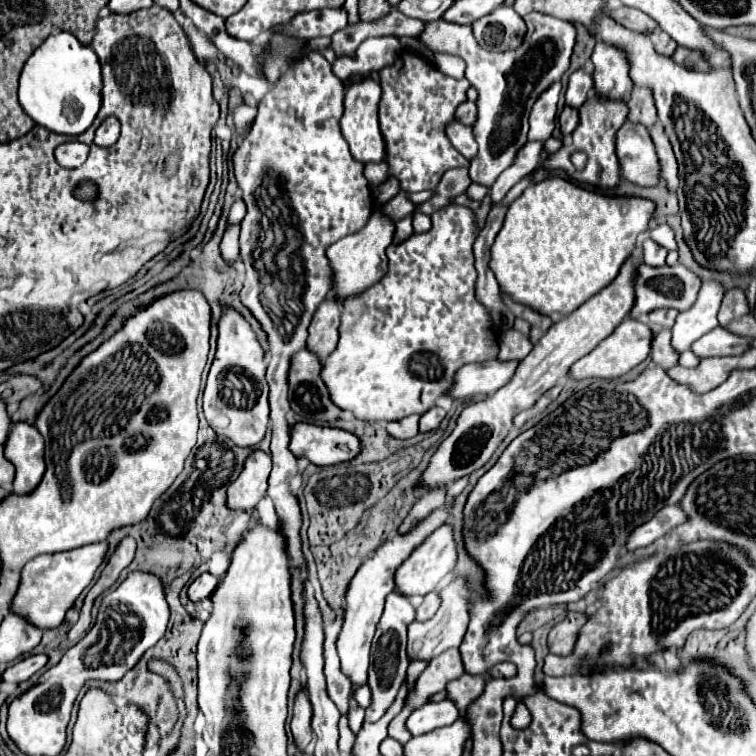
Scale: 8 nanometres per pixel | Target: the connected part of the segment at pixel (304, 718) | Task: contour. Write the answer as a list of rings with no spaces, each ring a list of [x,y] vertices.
[[[302,689],[296,697],[296,703],[294,703],[294,715],[292,715],[292,721],[290,721],[290,729],[292,729],[292,737],[294,737],[294,743],[300,751],[306,751],[310,741],[312,741],[312,727],[310,727],[310,721],[312,721],[312,705],[306,697],[306,689]]]

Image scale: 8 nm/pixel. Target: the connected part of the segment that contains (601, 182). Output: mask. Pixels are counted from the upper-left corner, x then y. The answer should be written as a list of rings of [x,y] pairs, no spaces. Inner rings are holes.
[[[590,93],[588,101],[580,107],[580,123],[572,133],[572,143],[568,141],[558,153],[550,155],[550,159],[544,161],[544,167],[548,167],[550,171],[562,169],[576,183],[594,185],[598,189],[616,189],[620,185],[620,163],[616,157],[616,131],[626,121],[626,115],[628,115],[628,107],[624,101],[610,101]],[[572,151],[586,151],[588,163],[582,171],[572,169],[572,163],[570,163]]]

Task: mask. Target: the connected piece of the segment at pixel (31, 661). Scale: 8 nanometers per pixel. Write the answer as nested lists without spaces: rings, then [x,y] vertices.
[[[44,653],[28,655],[28,657],[16,661],[14,665],[10,665],[4,671],[4,681],[8,681],[8,683],[22,683],[22,681],[30,679],[36,671],[40,671],[46,663],[48,663],[48,655],[44,655]]]

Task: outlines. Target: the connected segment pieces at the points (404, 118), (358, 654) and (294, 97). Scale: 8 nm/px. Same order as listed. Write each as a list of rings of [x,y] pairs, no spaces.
[[[402,49],[402,57],[398,57],[394,65],[378,71],[378,79],[382,85],[382,99],[378,103],[380,107],[378,123],[382,129],[382,137],[386,141],[384,161],[388,163],[390,177],[396,177],[400,181],[402,191],[406,193],[432,191],[438,185],[444,171],[470,165],[470,161],[462,157],[446,137],[446,125],[454,121],[454,109],[466,101],[466,91],[470,89],[470,83],[466,79],[452,79],[444,75],[438,67],[430,65],[430,61],[422,61],[418,53],[406,53],[404,49]]]
[[[452,499],[446,501],[446,505],[438,507],[430,517],[426,517],[422,523],[418,523],[416,529],[412,529],[408,535],[396,535],[394,539],[388,539],[386,543],[382,543],[376,553],[372,557],[368,557],[360,569],[356,571],[356,575],[352,577],[346,595],[344,595],[344,623],[336,641],[336,651],[340,657],[340,665],[342,665],[342,673],[346,673],[346,677],[350,679],[352,685],[366,685],[366,671],[370,665],[370,643],[376,631],[376,625],[380,621],[382,609],[384,609],[384,599],[390,591],[394,591],[394,573],[398,569],[398,565],[434,531],[438,529],[446,517],[448,517],[448,503]]]
[[[310,51],[304,59],[288,67],[280,81],[258,103],[258,115],[254,119],[254,125],[232,157],[234,175],[238,187],[242,189],[242,199],[248,209],[246,217],[240,223],[240,259],[246,265],[246,283],[242,287],[240,299],[262,325],[262,331],[266,333],[270,345],[266,355],[266,381],[270,387],[268,401],[272,423],[272,473],[268,481],[268,495],[274,501],[280,531],[286,537],[286,553],[292,563],[302,559],[304,555],[300,541],[300,507],[298,499],[290,493],[290,481],[298,473],[296,457],[288,449],[290,427],[286,421],[286,413],[290,411],[286,383],[290,357],[306,347],[308,325],[312,321],[312,315],[318,309],[318,305],[326,299],[332,287],[326,249],[338,239],[362,229],[362,225],[366,225],[370,213],[374,211],[372,193],[362,173],[364,165],[360,161],[354,161],[354,157],[348,151],[348,143],[344,141],[338,127],[338,119],[344,113],[344,91],[346,89],[342,81],[334,77],[332,67],[324,59],[324,55],[318,51]]]

